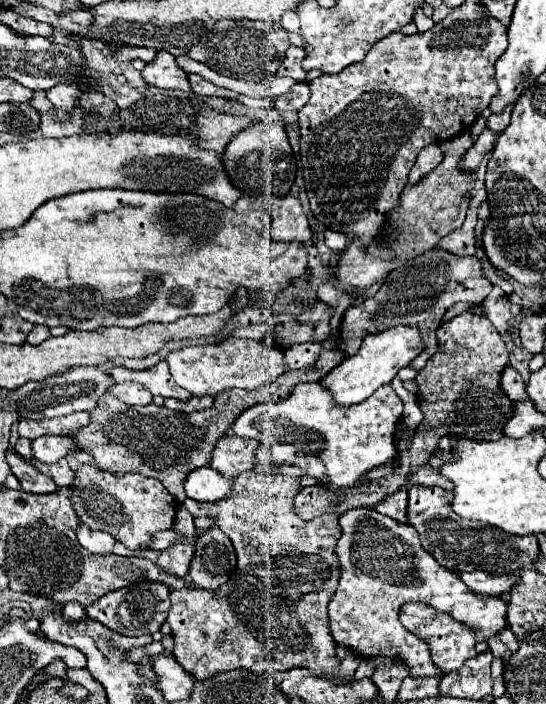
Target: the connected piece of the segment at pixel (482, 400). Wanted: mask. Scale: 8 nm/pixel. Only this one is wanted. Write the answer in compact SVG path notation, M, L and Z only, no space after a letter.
M464 312L454 320L440 326L436 332L440 350L418 372L418 404L424 412L422 424L416 428L410 450L400 452L400 464L384 476L380 482L364 484L364 488L348 488L348 492L332 492L330 488L304 488L296 496L296 514L310 520L326 512L344 514L350 508L372 508L384 496L396 492L408 484L408 476L428 464L428 456L436 450L440 436L468 436L470 440L490 442L504 436L504 420L512 416L512 400L500 392L500 372L508 364L508 350L502 336L490 324L488 318Z

